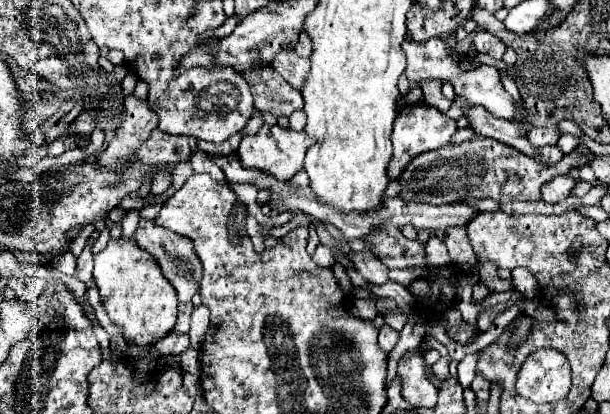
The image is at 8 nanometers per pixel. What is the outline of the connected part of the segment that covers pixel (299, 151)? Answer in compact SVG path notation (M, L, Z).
M261 126L257 134L241 138L237 152L239 152L239 162L243 168L263 170L265 174L271 174L273 178L287 182L299 170L303 170L303 158L307 154L307 150L311 148L311 144L313 144L313 140L307 138L305 132L293 132L289 128L283 130L279 126Z

